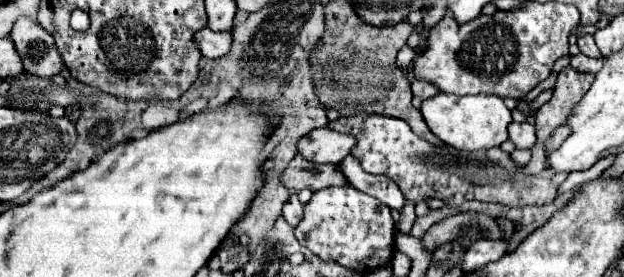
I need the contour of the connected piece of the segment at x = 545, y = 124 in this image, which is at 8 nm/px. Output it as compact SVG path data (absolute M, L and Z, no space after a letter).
M572 67L560 71L552 99L536 111L536 136L544 149L554 129L560 127L572 113L572 103L578 103L584 91L588 91L592 79L594 73L580 73Z

